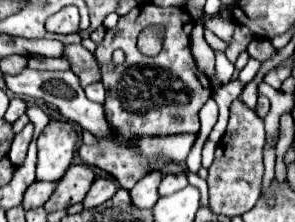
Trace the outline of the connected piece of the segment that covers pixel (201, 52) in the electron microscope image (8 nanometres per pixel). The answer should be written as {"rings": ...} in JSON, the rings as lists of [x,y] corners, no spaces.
{"rings":[[[196,24],[194,30],[192,30],[192,38],[190,38],[192,40],[192,54],[194,54],[198,68],[212,80],[214,86],[218,86],[216,80],[214,80],[214,50],[204,40],[202,32],[204,32],[204,28],[200,24]]]}

